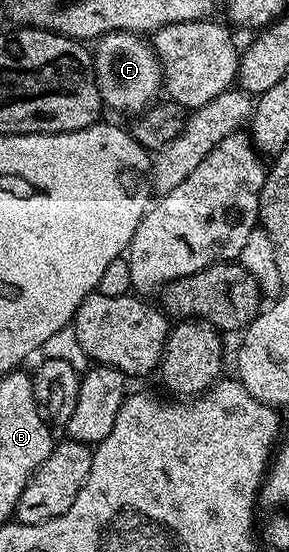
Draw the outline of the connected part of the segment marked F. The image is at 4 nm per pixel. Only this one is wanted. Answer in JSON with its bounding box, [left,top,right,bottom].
[93,32,163,114]

